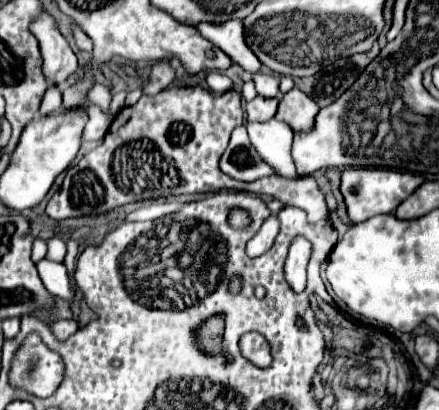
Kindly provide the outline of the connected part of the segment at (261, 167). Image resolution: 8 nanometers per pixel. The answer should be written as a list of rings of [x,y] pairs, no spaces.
[[[245,126],[233,130],[229,146],[219,160],[219,168],[235,180],[257,180],[273,174],[273,170],[255,154]]]

